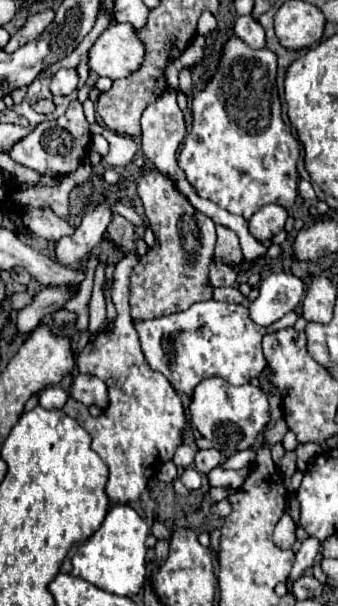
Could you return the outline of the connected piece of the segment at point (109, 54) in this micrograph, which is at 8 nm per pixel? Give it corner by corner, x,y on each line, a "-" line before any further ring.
112,21
88,53
88,69
98,77
122,79
134,73
144,59
144,45
130,25

